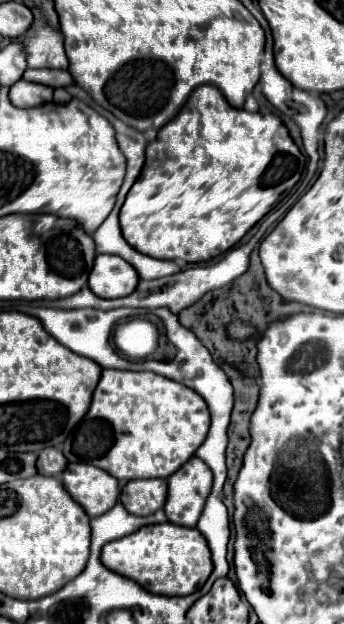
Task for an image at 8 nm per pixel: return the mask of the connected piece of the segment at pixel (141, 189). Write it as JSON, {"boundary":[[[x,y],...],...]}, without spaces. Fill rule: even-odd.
{"boundary":[[[198,86],[178,116],[162,126],[158,136],[148,144],[146,164],[120,212],[122,236],[132,248],[146,256],[208,262],[238,244],[240,238],[300,180],[304,166],[304,154],[276,114],[232,108],[216,86]]]}

